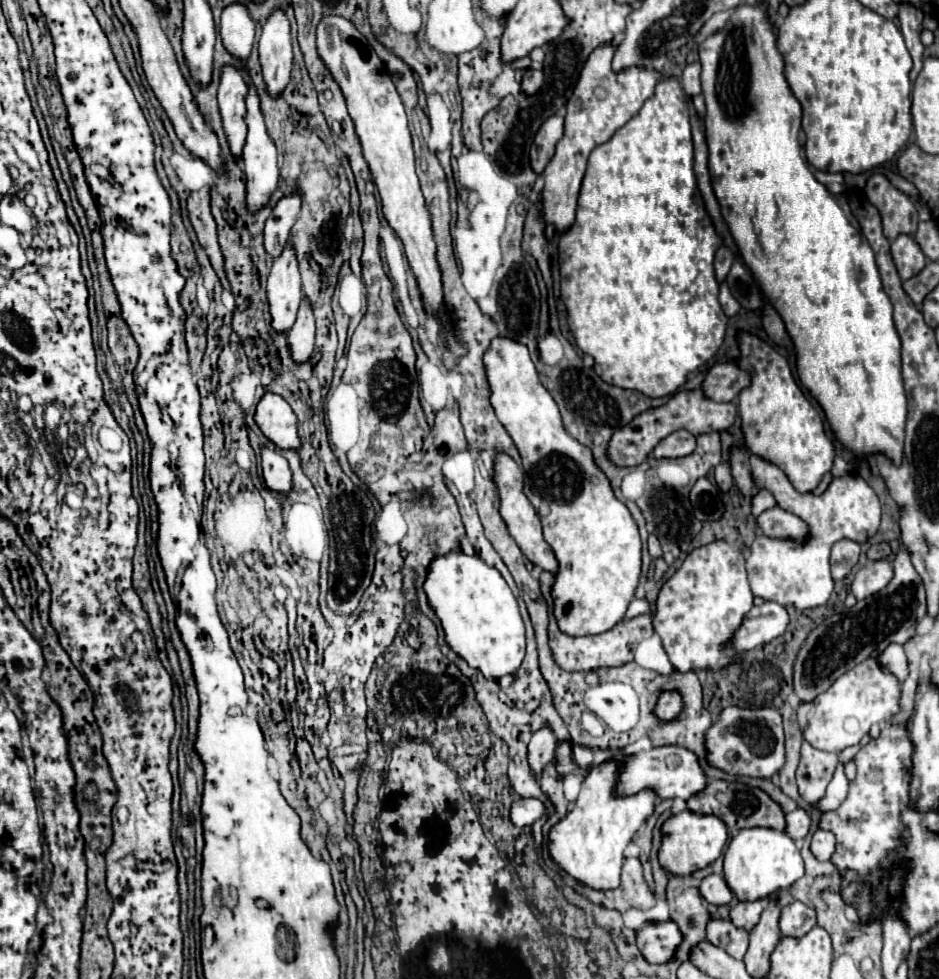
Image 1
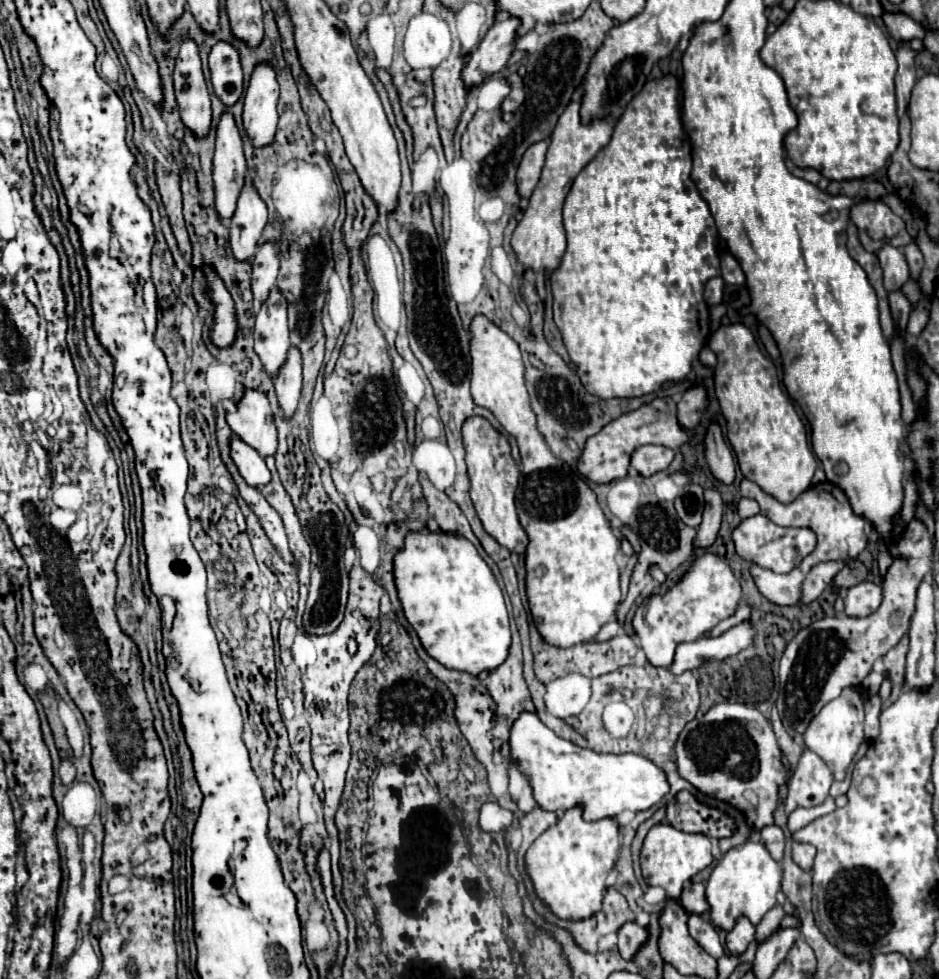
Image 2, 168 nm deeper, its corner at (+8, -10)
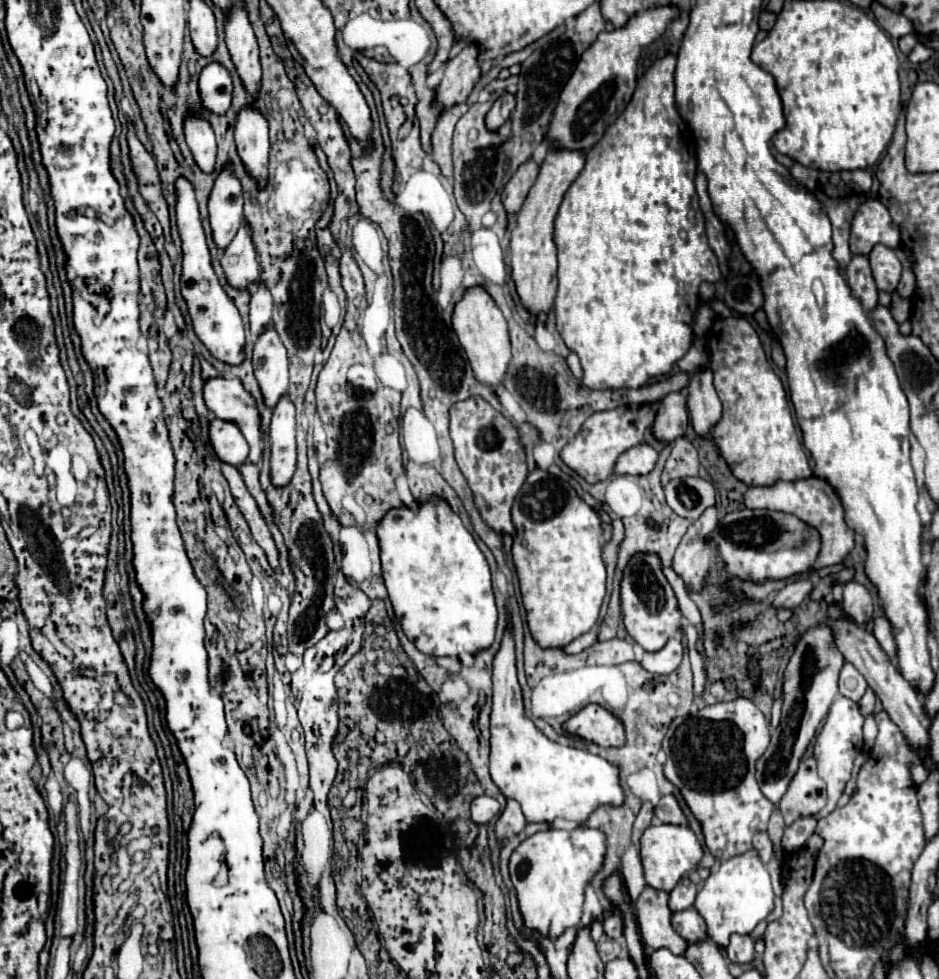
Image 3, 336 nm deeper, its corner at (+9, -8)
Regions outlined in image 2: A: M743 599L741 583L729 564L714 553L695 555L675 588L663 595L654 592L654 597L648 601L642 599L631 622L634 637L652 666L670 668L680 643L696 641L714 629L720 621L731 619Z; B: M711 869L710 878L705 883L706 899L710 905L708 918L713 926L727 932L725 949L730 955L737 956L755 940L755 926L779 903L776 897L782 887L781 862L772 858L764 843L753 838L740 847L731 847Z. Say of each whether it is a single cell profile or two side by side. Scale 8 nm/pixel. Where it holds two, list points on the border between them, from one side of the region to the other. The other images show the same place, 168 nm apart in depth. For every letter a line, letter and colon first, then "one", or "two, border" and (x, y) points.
A: one
B: two, border (755, 925), (742, 915), (727, 932)

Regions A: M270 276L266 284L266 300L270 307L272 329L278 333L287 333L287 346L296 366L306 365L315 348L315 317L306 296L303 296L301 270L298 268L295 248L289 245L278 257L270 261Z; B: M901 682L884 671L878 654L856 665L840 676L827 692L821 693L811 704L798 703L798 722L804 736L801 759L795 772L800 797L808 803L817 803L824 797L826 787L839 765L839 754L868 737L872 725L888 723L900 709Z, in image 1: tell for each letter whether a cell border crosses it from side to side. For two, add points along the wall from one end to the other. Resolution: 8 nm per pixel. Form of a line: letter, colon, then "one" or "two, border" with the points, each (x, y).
A: two, border (303, 296), (295, 321), (287, 332)
B: two, border (805, 740), (817, 748), (838, 754)

